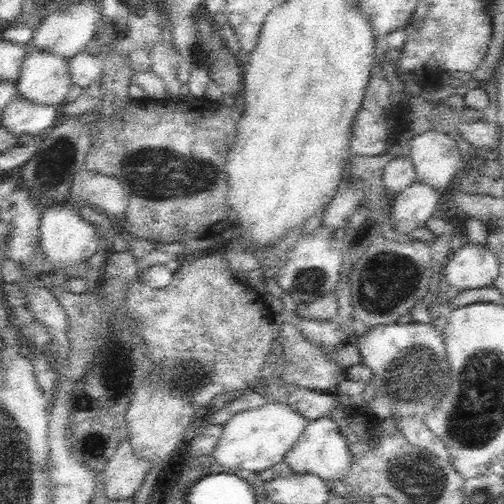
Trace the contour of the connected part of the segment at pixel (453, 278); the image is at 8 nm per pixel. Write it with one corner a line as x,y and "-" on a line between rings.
465,242
465,245
457,252
452,252
452,258
445,260
441,267
445,275
443,286
456,286
460,292
492,286
499,274
499,261
496,253
491,252
485,244
472,242

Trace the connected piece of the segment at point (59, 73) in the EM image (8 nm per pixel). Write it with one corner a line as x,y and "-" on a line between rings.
34,49
22,63
16,94
31,103
60,107
72,88
68,59

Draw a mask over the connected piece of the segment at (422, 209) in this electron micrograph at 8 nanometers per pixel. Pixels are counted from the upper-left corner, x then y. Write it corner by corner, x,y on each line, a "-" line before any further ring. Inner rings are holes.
418,181
397,193
393,198
394,204
390,207
395,236
411,234
416,228
425,225
434,214
441,194
434,187

